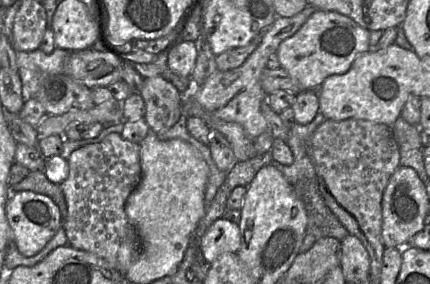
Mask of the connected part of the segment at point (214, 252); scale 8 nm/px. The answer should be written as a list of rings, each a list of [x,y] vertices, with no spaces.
[[[223,217],[214,221],[201,238],[201,250],[205,259],[212,263],[223,253],[237,253],[240,248],[240,230]]]

